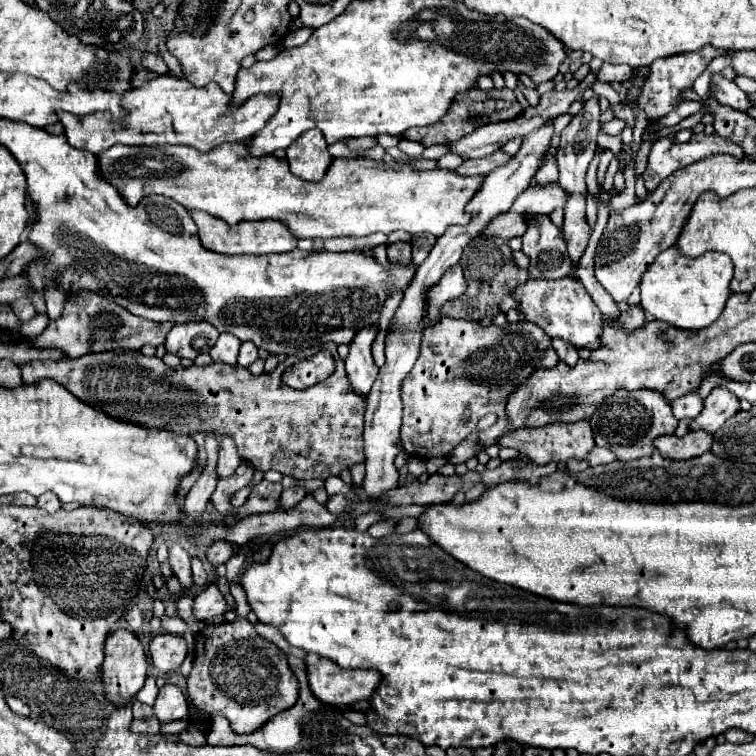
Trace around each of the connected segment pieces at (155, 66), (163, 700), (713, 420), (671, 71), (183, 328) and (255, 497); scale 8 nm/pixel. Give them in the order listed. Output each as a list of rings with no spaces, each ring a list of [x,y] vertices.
[[[148,53],[144,57],[144,67],[150,67],[156,75],[162,75],[162,73],[170,73],[168,65],[164,63],[164,59],[160,55],[154,55],[154,53]]]
[[[164,685],[158,691],[156,703],[154,703],[154,715],[158,717],[160,723],[184,719],[188,715],[188,705],[182,689],[176,685]]]
[[[718,385],[704,399],[704,409],[700,411],[696,419],[690,421],[690,429],[692,431],[702,429],[708,433],[716,433],[726,423],[726,419],[736,415],[736,411],[740,411],[738,397],[732,395],[724,385]]]
[[[696,51],[688,55],[672,55],[670,59],[656,59],[656,63],[652,63],[652,73],[638,97],[640,109],[646,111],[650,121],[668,115],[682,101],[680,93],[692,87],[690,77],[698,75],[700,61],[712,61],[712,57]]]
[[[180,323],[172,327],[164,345],[166,351],[178,357],[196,359],[200,353],[210,351],[218,335],[220,333],[216,331],[216,327],[212,327],[212,323],[184,323],[184,325]]]
[[[260,481],[250,497],[246,499],[246,503],[242,507],[236,509],[238,517],[248,517],[252,513],[266,513],[266,511],[274,511],[278,507],[278,499],[282,493],[282,483],[270,483],[270,481]]]

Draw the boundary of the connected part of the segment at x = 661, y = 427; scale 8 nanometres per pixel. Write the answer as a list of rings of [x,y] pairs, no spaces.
[[[616,391],[606,397],[590,417],[598,447],[610,449],[620,461],[632,461],[654,453],[652,441],[660,435],[672,435],[678,419],[672,415],[670,403],[660,399],[656,391]]]

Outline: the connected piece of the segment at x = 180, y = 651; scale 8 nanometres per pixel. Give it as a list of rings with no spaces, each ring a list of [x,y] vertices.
[[[156,635],[150,641],[150,657],[154,667],[160,673],[176,671],[180,669],[184,657],[186,657],[186,643],[182,637],[176,635]]]

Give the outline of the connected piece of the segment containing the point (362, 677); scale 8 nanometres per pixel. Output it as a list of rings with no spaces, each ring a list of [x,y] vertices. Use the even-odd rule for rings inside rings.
[[[308,653],[306,675],[312,695],[324,705],[348,705],[354,701],[370,699],[380,683],[372,669],[342,669],[326,657]]]

